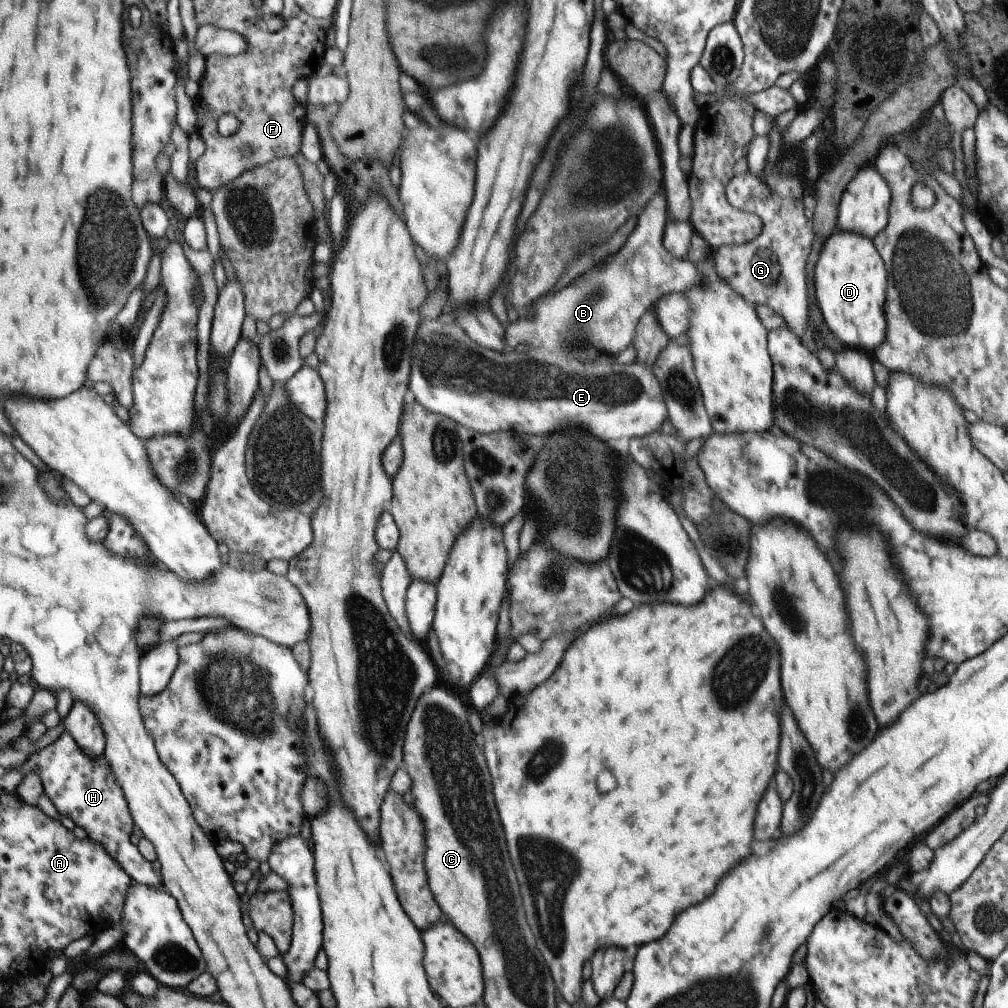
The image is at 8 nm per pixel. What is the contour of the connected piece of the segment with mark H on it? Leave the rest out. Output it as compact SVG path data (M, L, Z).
M63 731L55 741L43 747L39 752L29 755L27 761L19 767L17 772L23 776L27 772L35 772L41 782L42 792L47 794L60 817L67 816L75 827L83 828L86 838L97 842L121 864L121 868L132 877L137 884L145 884L149 888L162 886L159 874L153 871L151 863L144 860L132 841L133 822L121 794L121 788L113 782L113 774L109 772L109 764L103 758L92 758L81 752L81 748Z

